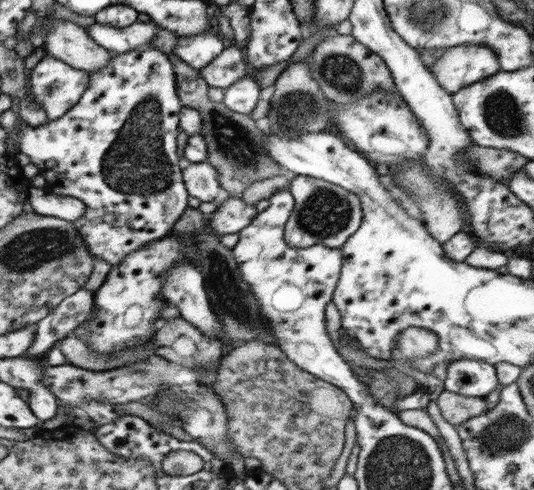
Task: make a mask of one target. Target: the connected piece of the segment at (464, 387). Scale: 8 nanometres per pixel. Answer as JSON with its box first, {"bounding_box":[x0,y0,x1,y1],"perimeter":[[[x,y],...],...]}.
{"bounding_box":[444,358,497,397],"perimeter":[[[465,358],[449,364],[444,380],[445,390],[467,397],[486,397],[497,385],[495,366]]]}

